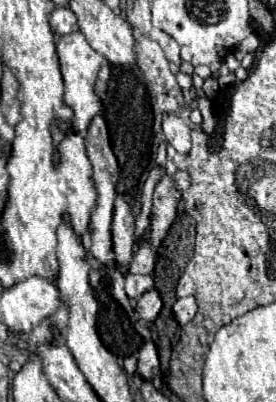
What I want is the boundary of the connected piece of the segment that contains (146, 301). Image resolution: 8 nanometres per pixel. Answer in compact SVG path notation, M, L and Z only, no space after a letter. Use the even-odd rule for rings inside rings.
M148 290L148 292L144 292L144 294L138 298L136 310L138 310L138 314L140 314L142 320L148 320L148 322L156 320L160 308L162 308L162 300L160 300L160 296L158 296L156 290Z

